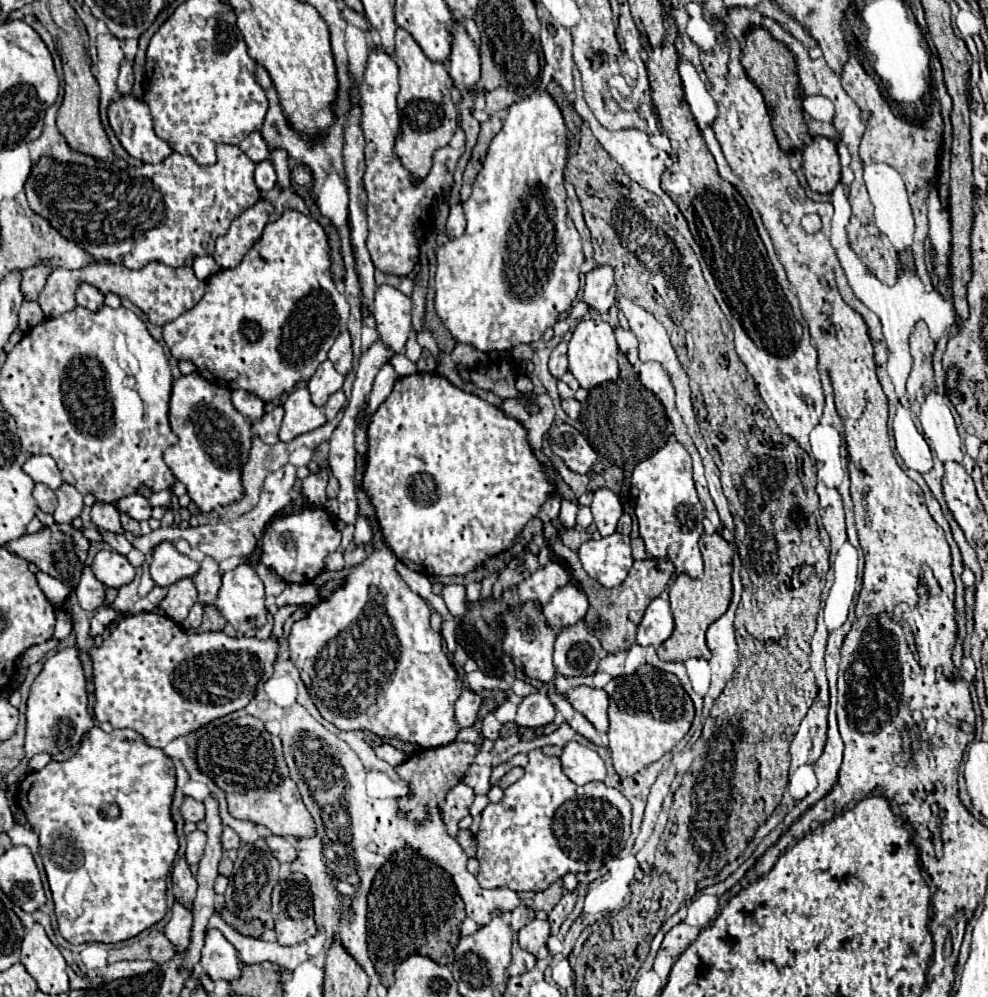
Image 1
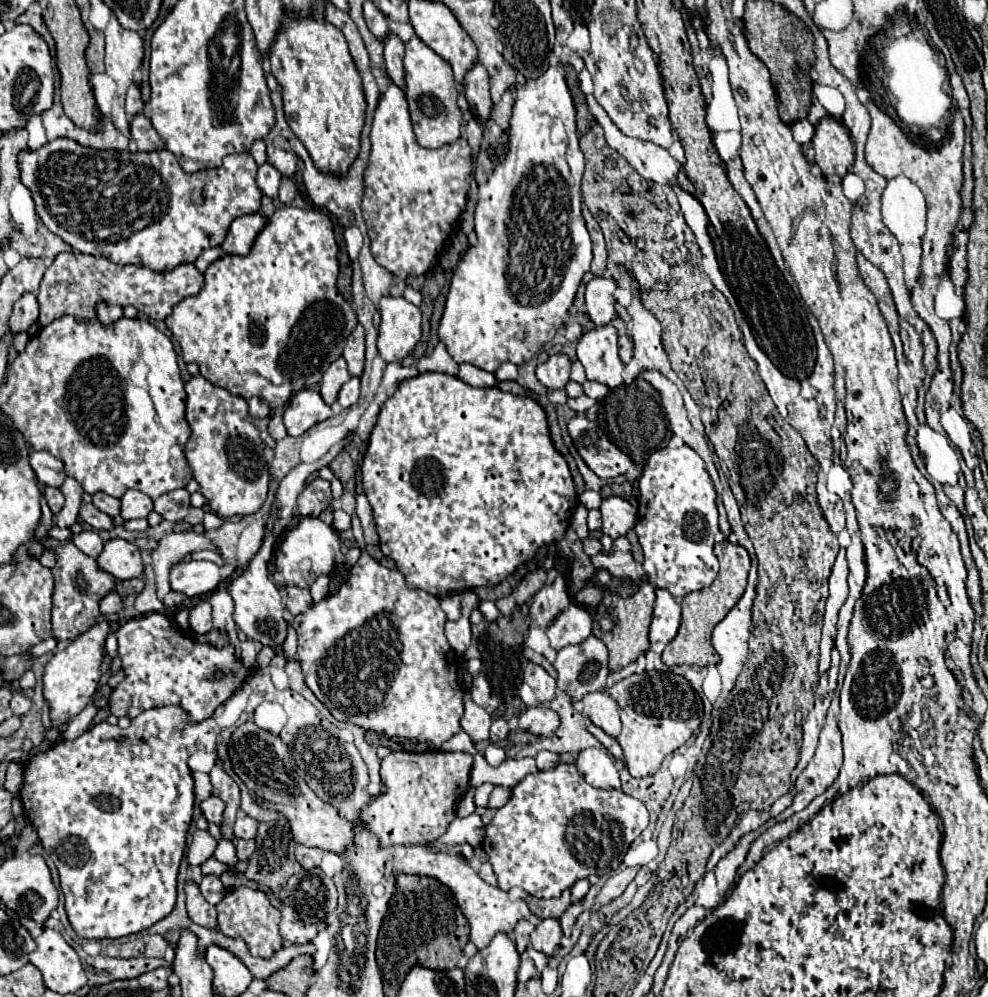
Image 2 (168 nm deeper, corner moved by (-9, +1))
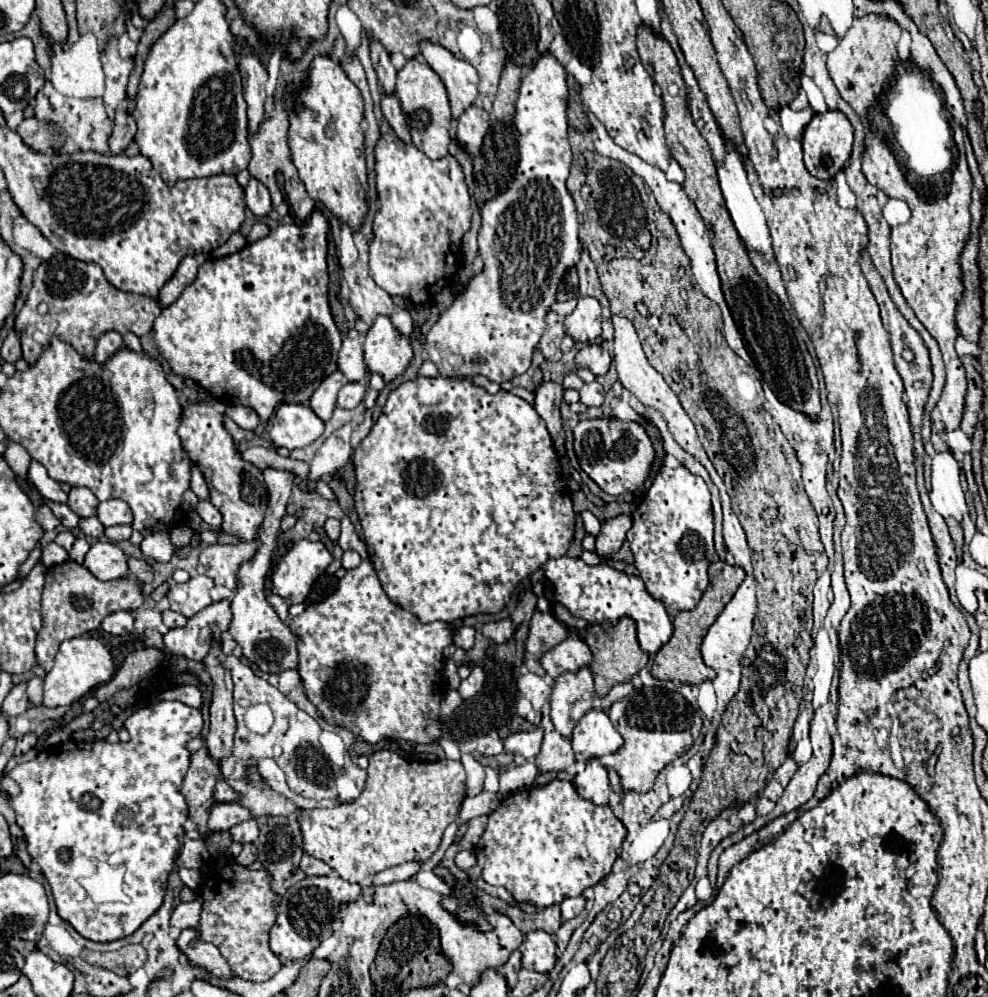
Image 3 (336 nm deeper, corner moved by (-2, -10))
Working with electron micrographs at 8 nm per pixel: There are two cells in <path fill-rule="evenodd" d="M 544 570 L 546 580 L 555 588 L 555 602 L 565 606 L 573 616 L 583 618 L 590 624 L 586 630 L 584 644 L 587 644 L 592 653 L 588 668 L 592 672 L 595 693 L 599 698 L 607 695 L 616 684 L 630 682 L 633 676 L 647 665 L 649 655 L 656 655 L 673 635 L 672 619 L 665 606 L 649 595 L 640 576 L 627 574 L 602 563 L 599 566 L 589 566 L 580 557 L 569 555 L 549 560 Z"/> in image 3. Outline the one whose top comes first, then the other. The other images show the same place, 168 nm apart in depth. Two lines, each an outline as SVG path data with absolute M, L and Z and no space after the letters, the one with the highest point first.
M569 555L561 556L546 562L544 567L546 580L550 581L555 588L555 602L562 604L565 608L576 616L587 620L590 625L594 624L608 624L615 625L621 618L631 618L635 622L637 641L639 647L648 655L656 655L657 651L664 646L673 635L673 623L665 606L659 600L655 600L653 596L649 595L645 587L645 582L641 580L640 576L630 575L621 570L611 568L611 566L603 565L589 566L581 560L580 557L571 557Z
M628 617L621 618L615 625L589 625L584 644L587 644L592 653L592 661L588 668L593 675L596 696L601 699L616 684L630 682L648 662L648 653L641 650L637 641L635 622Z

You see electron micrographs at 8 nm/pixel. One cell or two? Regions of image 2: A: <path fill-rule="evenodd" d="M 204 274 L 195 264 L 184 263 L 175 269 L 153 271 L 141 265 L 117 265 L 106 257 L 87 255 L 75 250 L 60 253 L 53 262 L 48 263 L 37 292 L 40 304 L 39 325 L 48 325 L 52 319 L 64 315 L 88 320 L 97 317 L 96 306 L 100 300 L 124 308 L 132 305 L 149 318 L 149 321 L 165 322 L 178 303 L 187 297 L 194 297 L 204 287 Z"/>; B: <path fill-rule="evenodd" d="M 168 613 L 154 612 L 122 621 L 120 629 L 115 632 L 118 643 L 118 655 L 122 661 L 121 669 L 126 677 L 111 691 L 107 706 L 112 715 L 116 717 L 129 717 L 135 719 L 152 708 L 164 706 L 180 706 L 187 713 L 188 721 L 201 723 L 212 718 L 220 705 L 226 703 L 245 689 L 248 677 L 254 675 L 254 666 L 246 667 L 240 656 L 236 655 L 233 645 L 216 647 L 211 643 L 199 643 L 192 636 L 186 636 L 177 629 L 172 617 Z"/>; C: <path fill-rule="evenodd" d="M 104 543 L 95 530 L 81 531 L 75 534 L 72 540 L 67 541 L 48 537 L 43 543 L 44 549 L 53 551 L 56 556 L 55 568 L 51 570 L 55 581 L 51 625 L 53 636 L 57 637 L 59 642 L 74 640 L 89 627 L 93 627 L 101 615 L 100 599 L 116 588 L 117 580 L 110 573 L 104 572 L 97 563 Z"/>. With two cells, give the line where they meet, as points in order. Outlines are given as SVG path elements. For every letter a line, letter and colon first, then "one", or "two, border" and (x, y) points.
A: one
B: one
C: two, border (71, 541), (84, 552), (96, 560)

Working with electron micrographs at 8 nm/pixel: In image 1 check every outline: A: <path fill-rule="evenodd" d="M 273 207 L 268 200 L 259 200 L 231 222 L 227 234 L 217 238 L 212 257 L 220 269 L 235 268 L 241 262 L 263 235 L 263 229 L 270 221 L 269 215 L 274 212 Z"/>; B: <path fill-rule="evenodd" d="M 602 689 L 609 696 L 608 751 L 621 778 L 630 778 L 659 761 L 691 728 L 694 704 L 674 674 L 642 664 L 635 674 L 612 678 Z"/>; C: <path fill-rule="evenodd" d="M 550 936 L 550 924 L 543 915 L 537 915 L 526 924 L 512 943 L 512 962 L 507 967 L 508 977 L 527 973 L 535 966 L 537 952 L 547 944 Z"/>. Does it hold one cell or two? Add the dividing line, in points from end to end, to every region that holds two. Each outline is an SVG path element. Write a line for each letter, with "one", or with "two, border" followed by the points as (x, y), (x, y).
A: one
B: one
C: two, border (516, 938), (518, 944), (535, 957)

